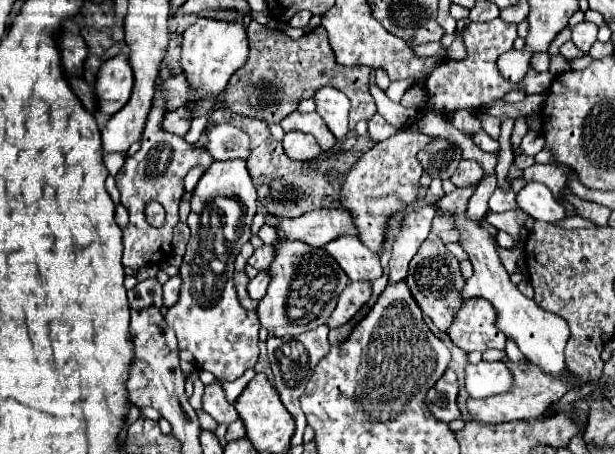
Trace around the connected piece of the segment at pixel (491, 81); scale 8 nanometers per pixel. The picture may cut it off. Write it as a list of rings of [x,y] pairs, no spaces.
[[[495,18],[491,22],[471,22],[463,30],[463,44],[467,50],[467,58],[463,60],[453,60],[447,58],[443,60],[427,78],[425,90],[427,90],[427,100],[419,108],[419,112],[435,112],[451,118],[457,110],[471,110],[479,112],[487,108],[493,100],[503,98],[511,90],[523,90],[527,96],[547,90],[553,82],[553,76],[549,72],[537,72],[535,68],[529,68],[523,82],[507,82],[497,68],[497,60],[501,54],[509,52],[513,48],[513,42],[517,38],[517,24],[507,24],[501,18]]]

